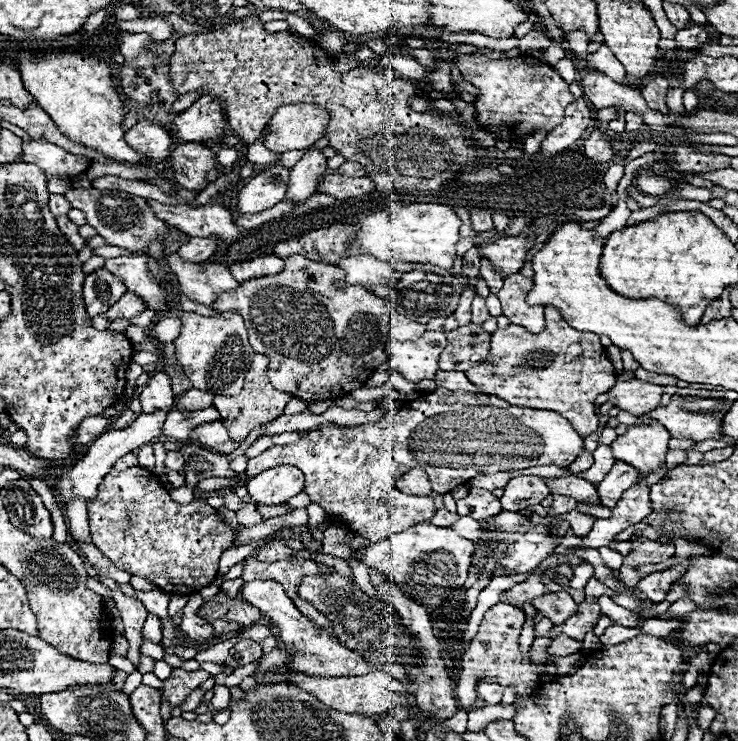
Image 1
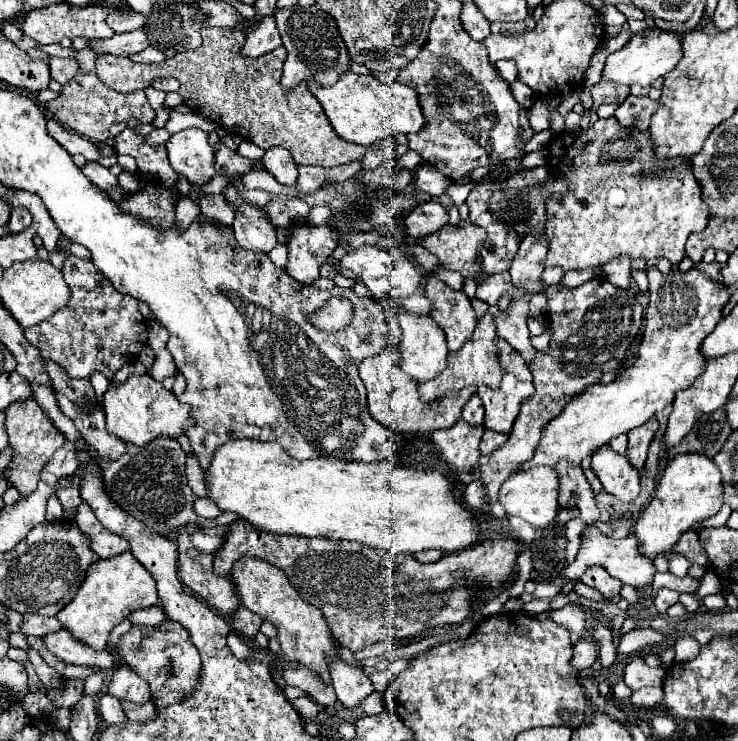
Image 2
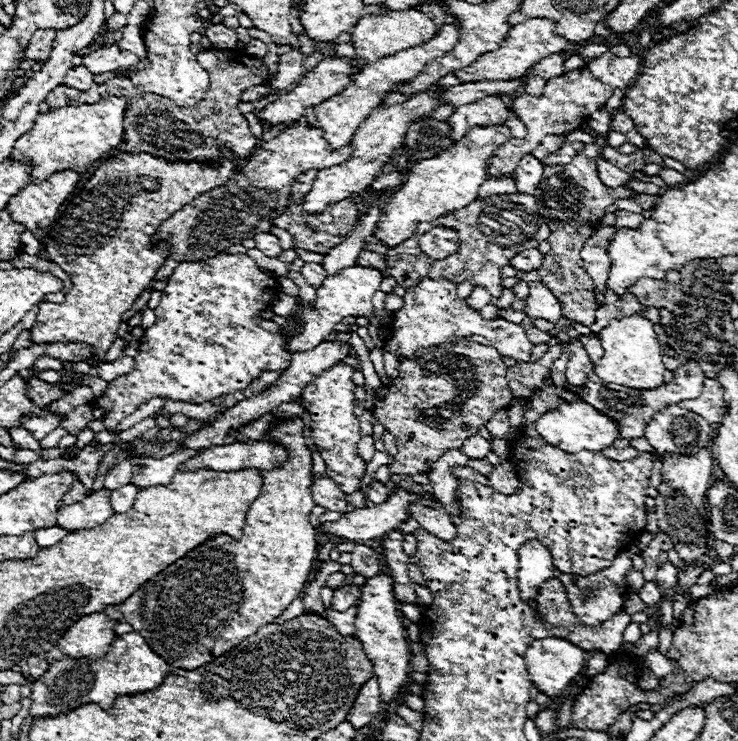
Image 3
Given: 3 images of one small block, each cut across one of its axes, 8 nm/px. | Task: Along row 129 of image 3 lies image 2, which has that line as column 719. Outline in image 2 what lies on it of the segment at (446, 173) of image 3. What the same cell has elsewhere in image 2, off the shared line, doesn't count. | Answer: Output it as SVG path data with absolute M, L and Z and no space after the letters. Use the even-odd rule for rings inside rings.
M678 454L666 464L650 504L634 524L634 534L640 542L638 550L646 558L670 552L686 530L692 530L702 520L714 516L722 504L722 478L718 466L702 454Z

